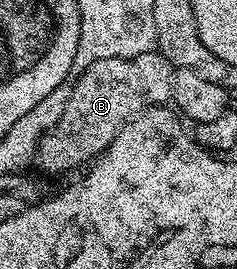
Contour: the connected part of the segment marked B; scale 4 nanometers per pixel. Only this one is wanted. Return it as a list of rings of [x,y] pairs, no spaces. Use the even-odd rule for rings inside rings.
[[[150,51],[134,57],[116,57],[115,59],[99,59],[91,63],[81,72],[81,77],[73,85],[71,99],[55,127],[51,127],[41,137],[37,144],[35,165],[38,165],[48,175],[58,175],[61,171],[78,168],[79,162],[85,160],[90,154],[98,154],[105,151],[110,143],[119,135],[121,128],[144,113],[146,109],[161,107],[172,98],[173,74],[175,67],[160,51]]]

